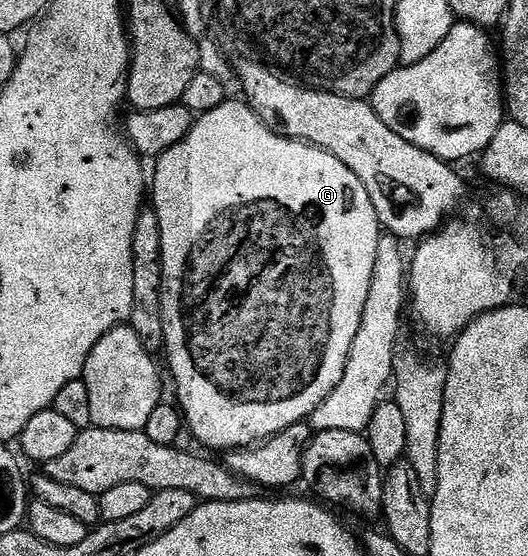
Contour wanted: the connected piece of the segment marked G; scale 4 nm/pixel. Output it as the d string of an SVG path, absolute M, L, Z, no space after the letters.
M226 100L219 107L213 108L207 113L200 113L195 120L195 127L189 132L189 136L181 144L169 148L169 152L159 155L155 166L155 202L153 208L157 212L157 220L161 224L161 252L163 253L163 315L165 316L165 355L171 365L171 374L175 377L175 390L179 393L177 405L183 415L186 429L203 446L211 450L242 450L254 447L260 442L267 441L274 434L280 434L285 428L293 424L310 419L310 416L321 403L325 401L341 384L341 376L345 376L345 364L349 360L349 348L353 348L353 340L357 337L357 328L361 328L361 312L365 312L365 299L369 297L369 284L373 280L373 264L377 264L377 244L381 237L379 217L369 200L369 192L365 184L345 164L337 160L337 156L324 152L321 148L311 145L309 142L297 142L293 138L284 138L270 130L246 101L232 102Z

